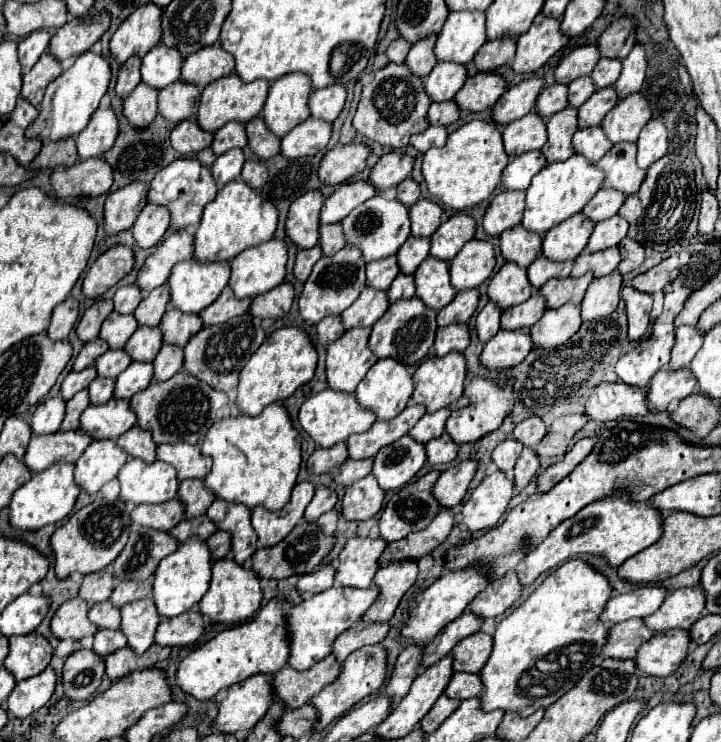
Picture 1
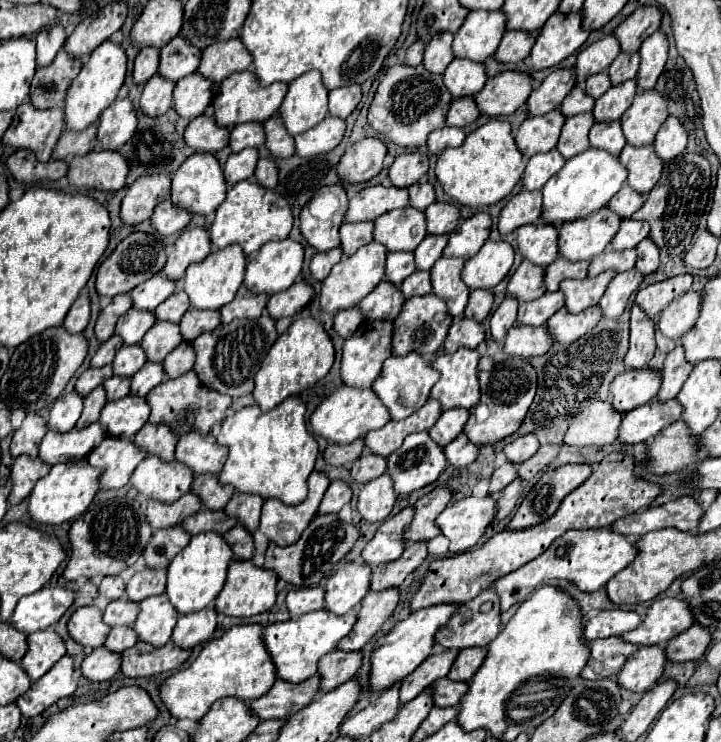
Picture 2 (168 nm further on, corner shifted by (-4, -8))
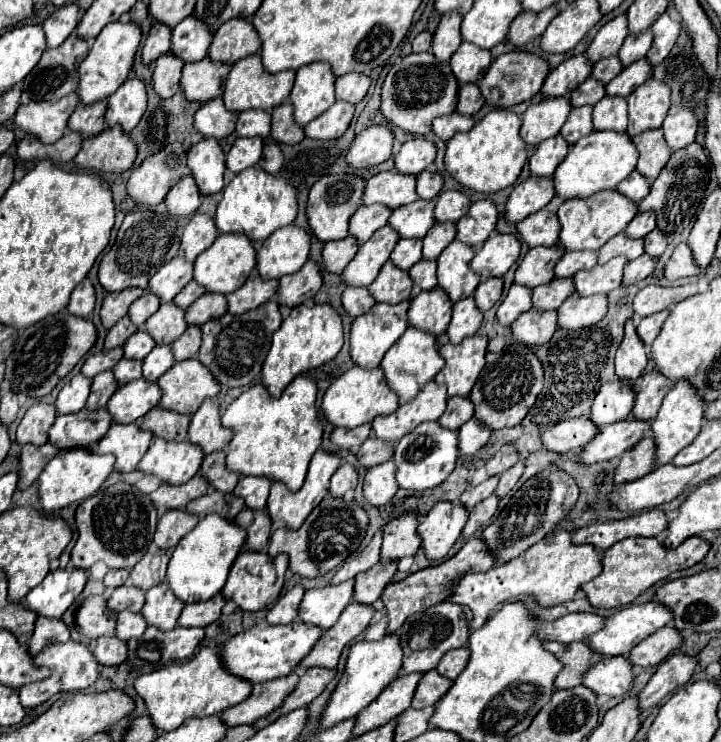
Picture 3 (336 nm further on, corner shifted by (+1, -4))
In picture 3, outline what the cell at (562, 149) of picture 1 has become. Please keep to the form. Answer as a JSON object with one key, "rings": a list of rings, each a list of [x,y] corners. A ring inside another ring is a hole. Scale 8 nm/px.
{"rings":[[[579,106],[579,108],[571,110],[567,122],[563,124],[563,128],[559,132],[569,144],[575,144],[577,140],[581,140],[593,132],[591,110],[593,110],[593,106]]]}

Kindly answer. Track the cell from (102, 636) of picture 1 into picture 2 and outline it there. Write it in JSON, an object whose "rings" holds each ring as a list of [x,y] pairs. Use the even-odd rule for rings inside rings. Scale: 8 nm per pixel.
{"rings":[[[116,626],[116,628],[112,628],[112,632],[106,640],[106,646],[114,652],[122,652],[122,650],[134,646],[136,642],[138,642],[138,634],[134,634],[132,626]]]}

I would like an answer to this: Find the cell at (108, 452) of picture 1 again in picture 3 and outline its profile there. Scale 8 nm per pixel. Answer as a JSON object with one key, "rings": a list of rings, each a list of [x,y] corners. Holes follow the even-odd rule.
{"rings":[[[113,424],[109,432],[91,446],[97,454],[113,454],[117,472],[133,472],[147,452],[153,434],[139,430],[137,424]]]}

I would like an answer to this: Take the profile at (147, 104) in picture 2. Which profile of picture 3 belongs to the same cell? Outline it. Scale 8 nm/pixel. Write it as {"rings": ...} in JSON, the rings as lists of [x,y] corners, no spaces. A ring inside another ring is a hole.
{"rings":[[[163,54],[157,58],[153,70],[153,90],[159,98],[171,98],[179,90],[181,68],[183,62],[179,58],[173,58],[173,54]]]}

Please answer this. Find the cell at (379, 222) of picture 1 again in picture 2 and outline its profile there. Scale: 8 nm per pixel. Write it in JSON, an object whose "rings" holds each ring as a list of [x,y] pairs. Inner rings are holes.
{"rings":[[[412,206],[390,210],[374,222],[374,240],[384,244],[390,252],[416,250],[426,238],[426,214]]]}

